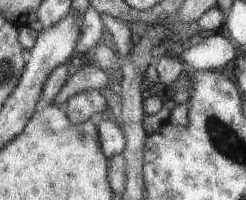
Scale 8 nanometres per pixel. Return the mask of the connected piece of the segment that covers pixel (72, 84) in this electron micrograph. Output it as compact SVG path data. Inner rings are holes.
M92 61L81 65L77 68L73 75L65 82L65 85L61 88L61 91L57 93L57 97L53 99L51 105L57 105L57 107L64 108L67 105L69 99L73 99L75 95L83 93L83 91L98 91L101 87L108 86L108 77L106 71L99 69Z

